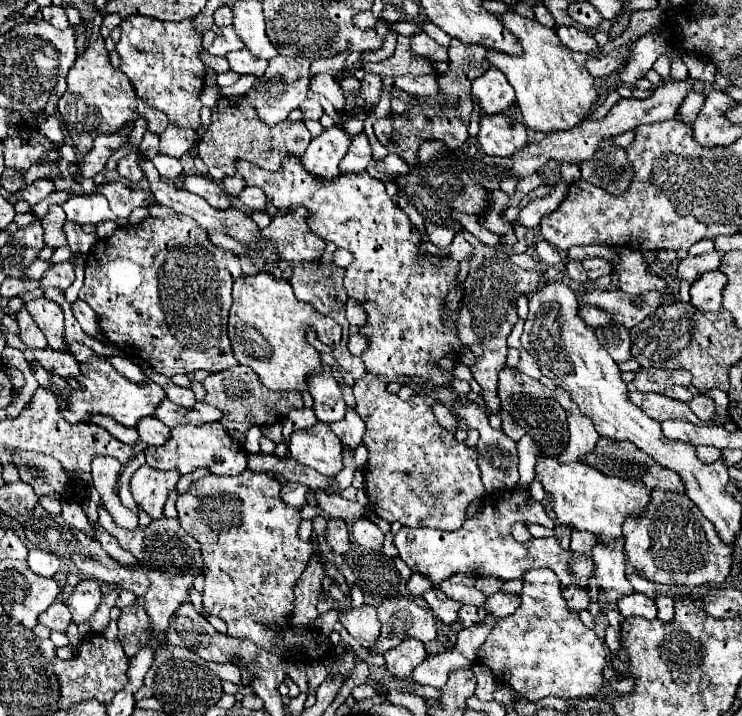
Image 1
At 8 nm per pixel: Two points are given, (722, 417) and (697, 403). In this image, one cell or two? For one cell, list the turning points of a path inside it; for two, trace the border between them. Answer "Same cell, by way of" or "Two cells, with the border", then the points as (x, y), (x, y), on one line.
Two cells, with the border (702, 392), (702, 394), (707, 395), (707, 397), (710, 397), (715, 402), (714, 416), (712, 417), (711, 422)

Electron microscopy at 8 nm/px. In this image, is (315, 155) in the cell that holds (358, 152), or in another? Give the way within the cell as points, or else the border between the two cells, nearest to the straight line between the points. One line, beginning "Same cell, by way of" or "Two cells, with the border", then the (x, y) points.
Two cells, with the border (340, 172), (339, 163), (347, 154), (347, 151), (351, 146), (352, 137)

